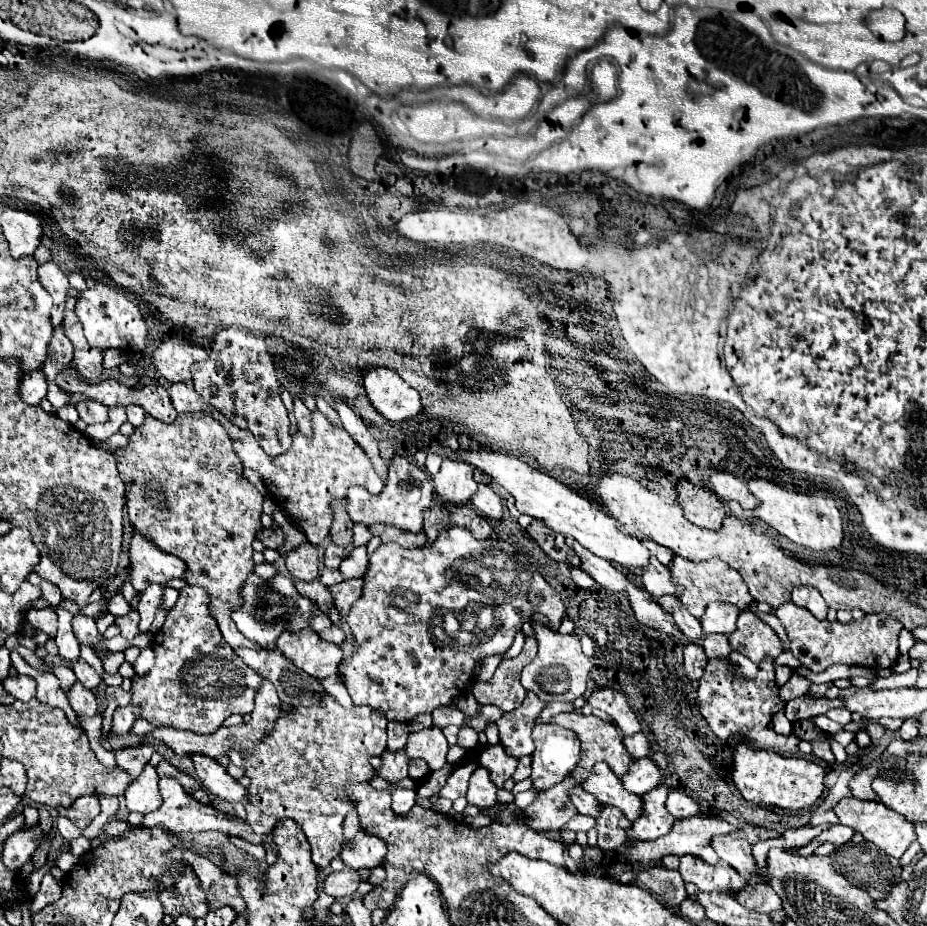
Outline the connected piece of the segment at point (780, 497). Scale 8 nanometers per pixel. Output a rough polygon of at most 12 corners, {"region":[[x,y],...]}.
{"region":[[767,479],[747,487],[751,515],[793,543],[831,551],[843,541],[831,497]]}

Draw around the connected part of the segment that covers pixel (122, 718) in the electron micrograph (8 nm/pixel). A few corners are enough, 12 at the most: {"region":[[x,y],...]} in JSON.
{"region":[[133,705],[117,707],[113,733],[125,735],[141,711]]}

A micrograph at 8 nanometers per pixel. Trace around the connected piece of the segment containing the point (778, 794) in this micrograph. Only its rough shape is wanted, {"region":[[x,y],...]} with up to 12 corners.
{"region":[[737,743],[731,781],[745,801],[797,811],[823,793],[807,759]]}

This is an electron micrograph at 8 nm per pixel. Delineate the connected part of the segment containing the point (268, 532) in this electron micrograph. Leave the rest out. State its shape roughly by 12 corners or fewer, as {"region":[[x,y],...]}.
{"region":[[277,525],[261,529],[257,539],[271,549],[281,547],[283,533]]}

